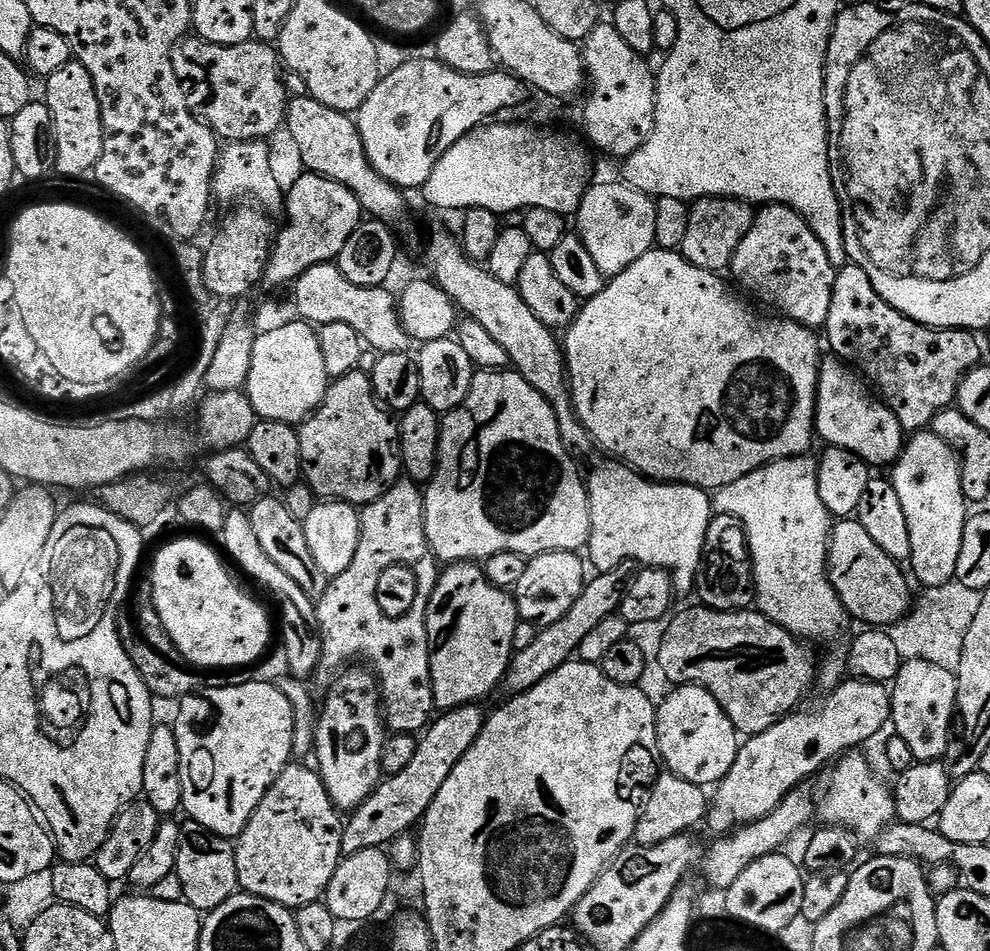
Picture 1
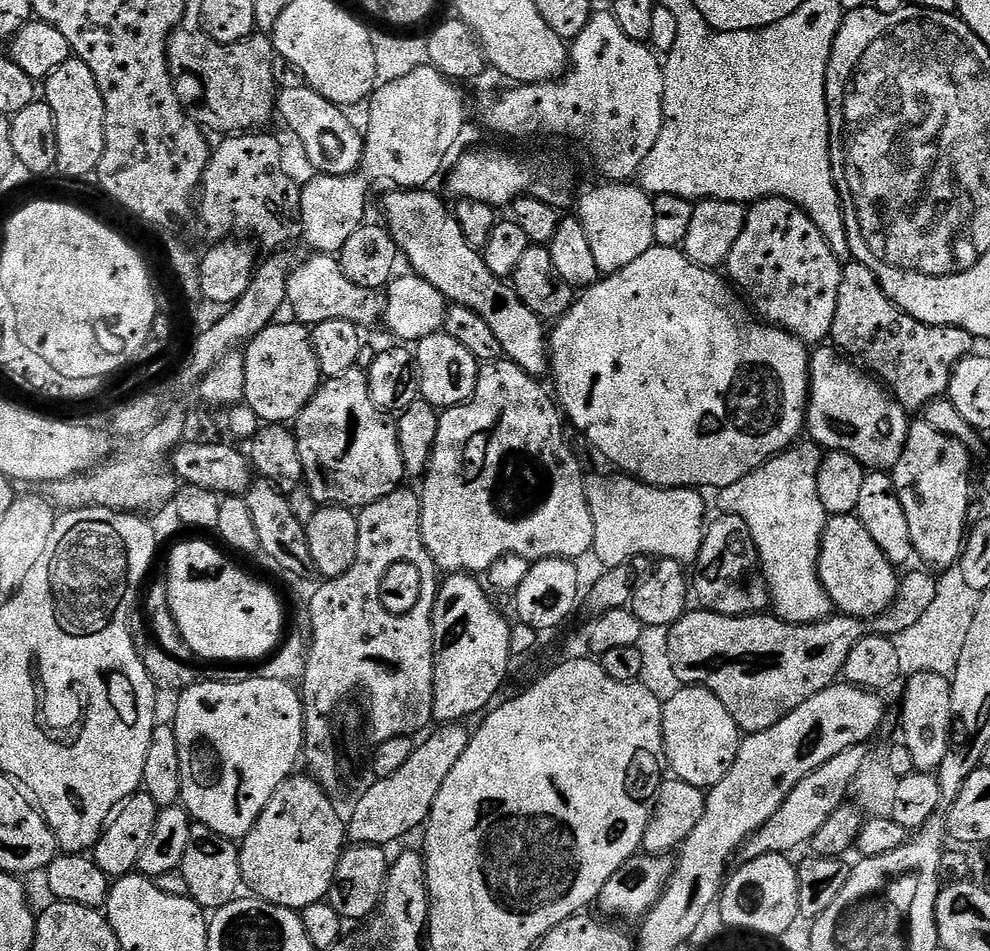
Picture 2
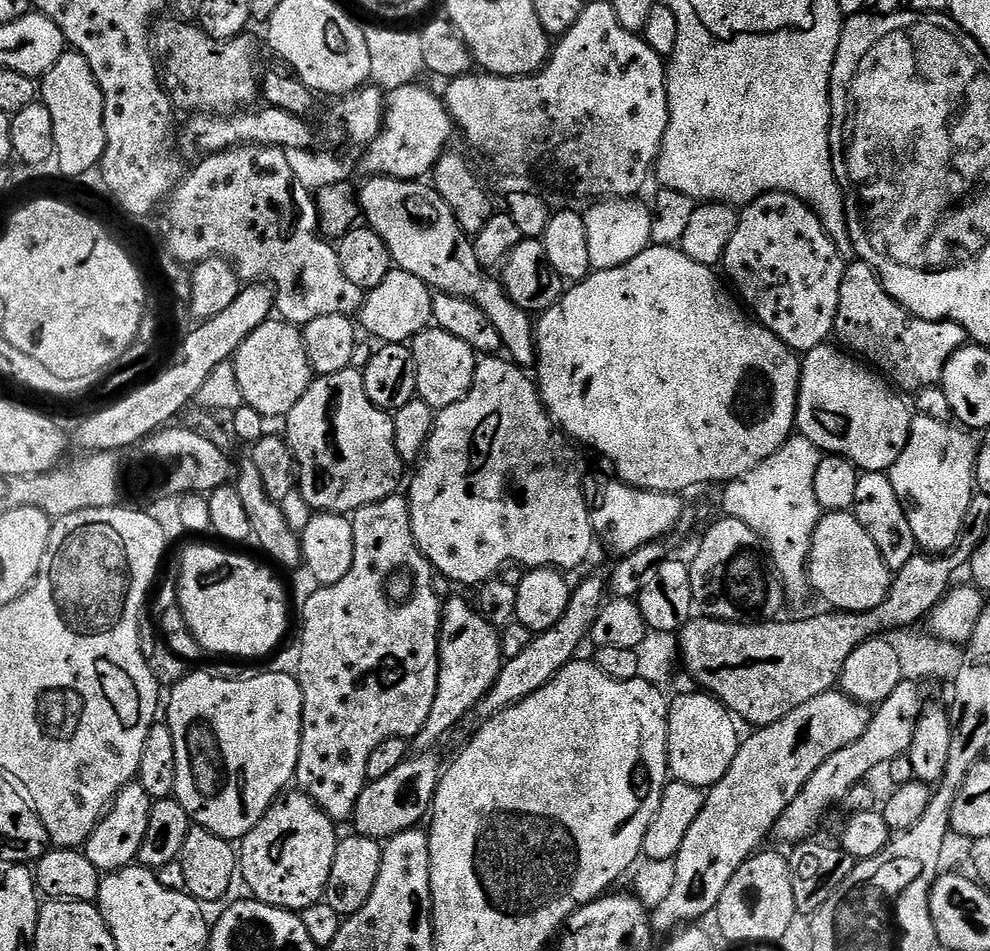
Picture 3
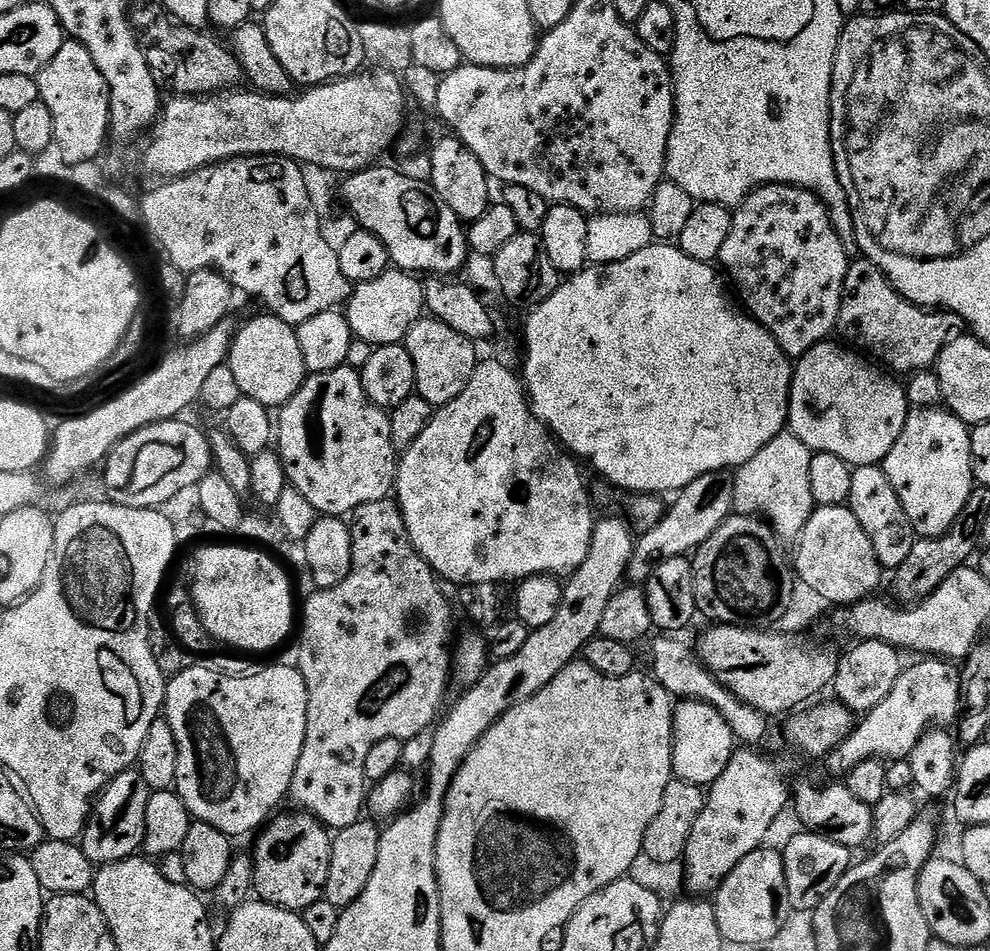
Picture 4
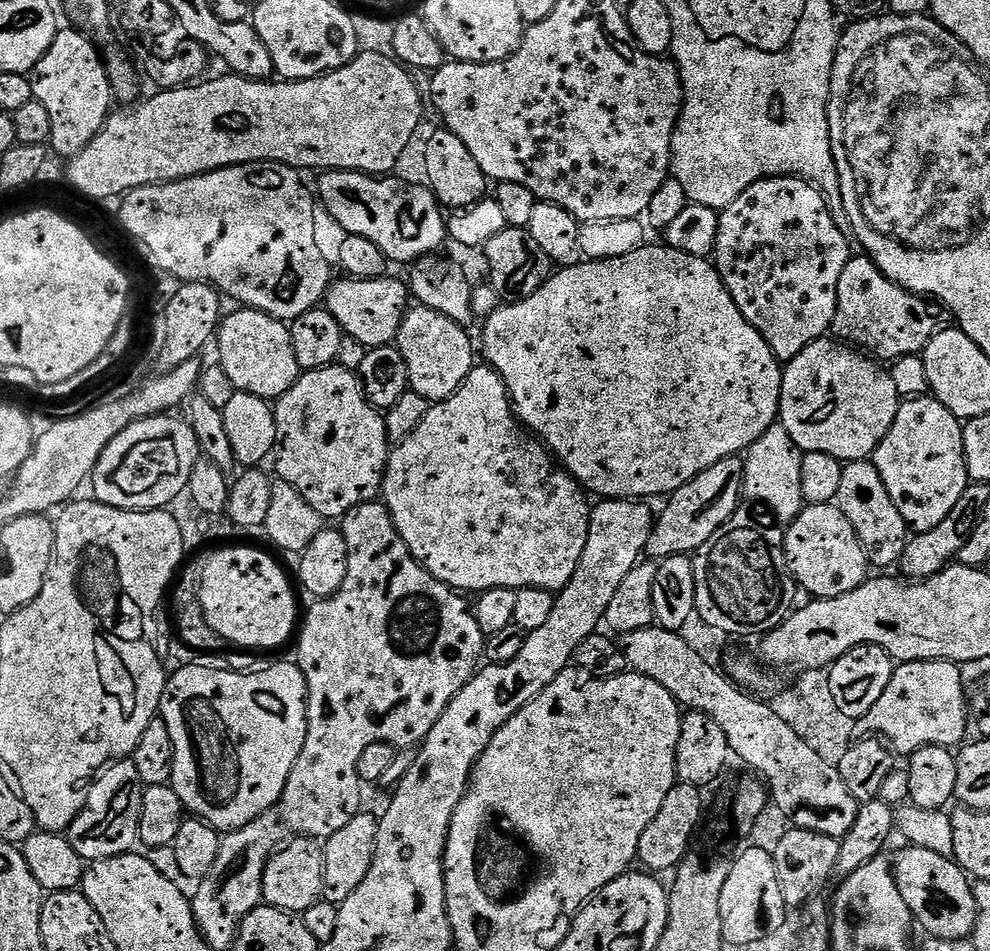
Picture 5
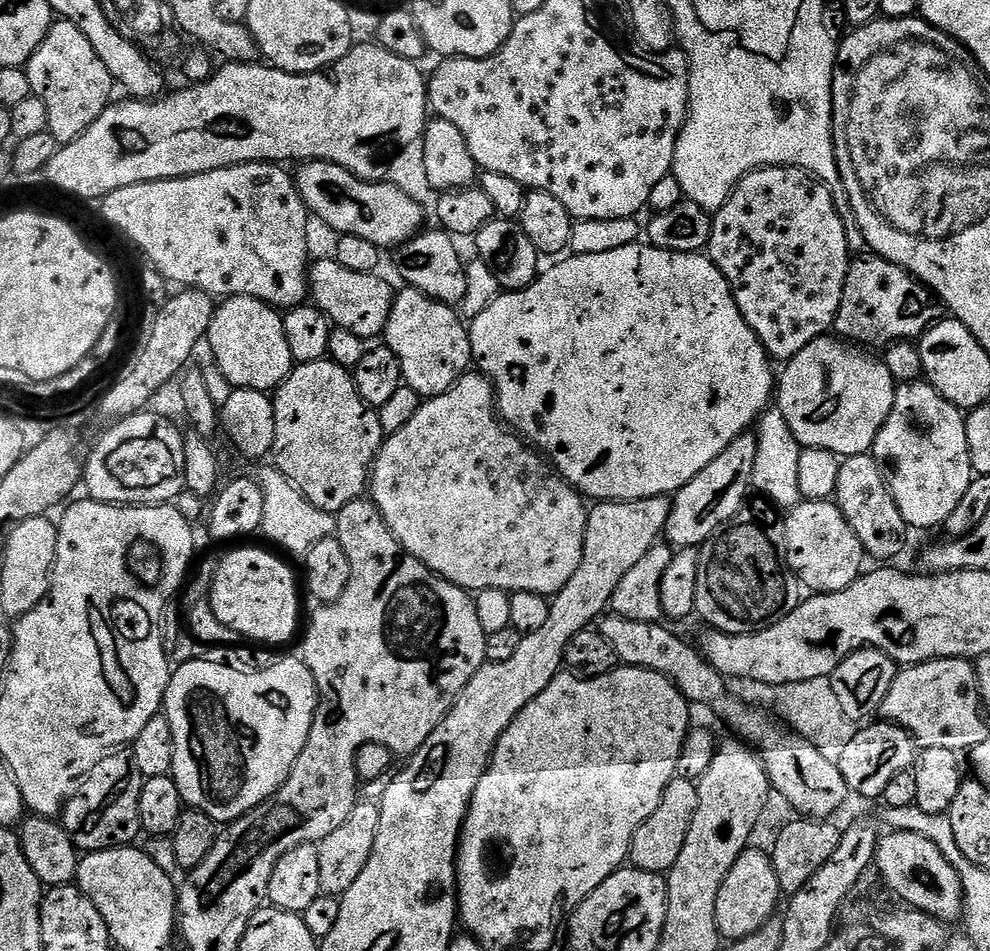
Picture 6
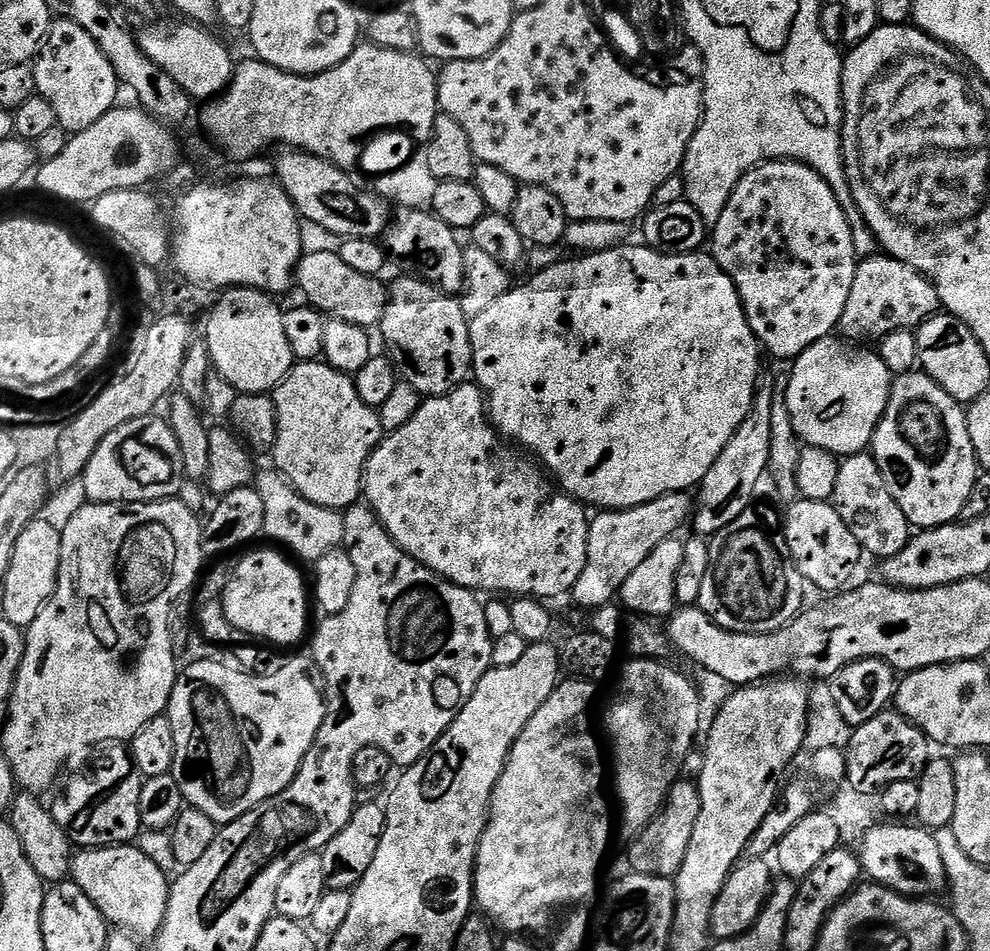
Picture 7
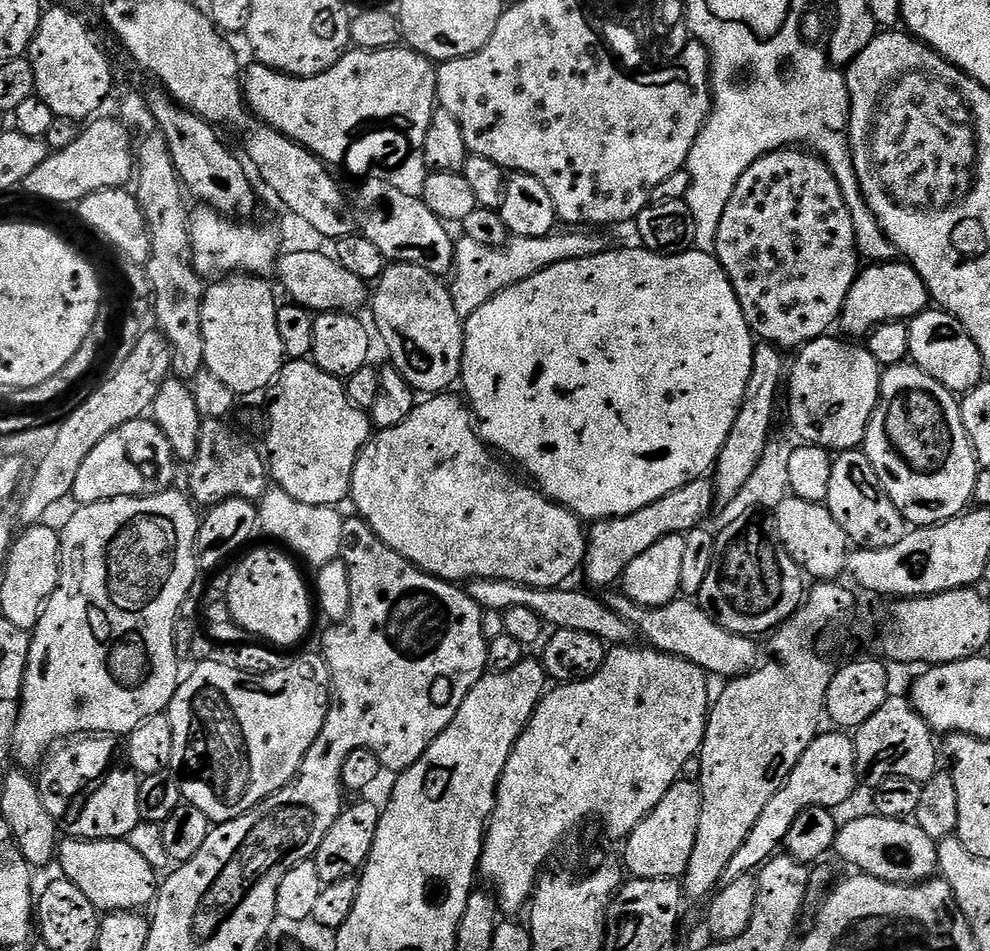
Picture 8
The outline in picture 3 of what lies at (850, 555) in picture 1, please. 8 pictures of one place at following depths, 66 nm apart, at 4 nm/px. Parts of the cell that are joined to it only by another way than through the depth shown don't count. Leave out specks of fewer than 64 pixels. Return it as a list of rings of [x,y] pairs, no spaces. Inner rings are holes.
[[[851,511],[846,512],[824,512],[821,515],[818,526],[812,535],[808,560],[806,563],[806,580],[822,599],[825,605],[841,612],[869,612],[888,597],[888,591],[892,589],[892,578],[894,573],[882,562],[882,554],[878,554],[878,546],[874,546],[874,538],[866,534],[862,522]]]

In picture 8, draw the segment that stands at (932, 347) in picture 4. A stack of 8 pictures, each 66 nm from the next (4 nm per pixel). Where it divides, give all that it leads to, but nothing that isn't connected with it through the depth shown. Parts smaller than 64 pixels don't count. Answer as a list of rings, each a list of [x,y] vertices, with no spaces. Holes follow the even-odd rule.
[[[875,262],[867,265],[868,269],[861,271],[856,280],[850,286],[850,294],[846,294],[844,308],[840,311],[839,327],[844,327],[852,338],[867,337],[879,324],[895,324],[897,322],[911,322],[918,314],[922,314],[929,307],[930,297],[928,287],[924,285],[924,279],[914,271],[912,265],[907,262],[889,262],[878,264]]]

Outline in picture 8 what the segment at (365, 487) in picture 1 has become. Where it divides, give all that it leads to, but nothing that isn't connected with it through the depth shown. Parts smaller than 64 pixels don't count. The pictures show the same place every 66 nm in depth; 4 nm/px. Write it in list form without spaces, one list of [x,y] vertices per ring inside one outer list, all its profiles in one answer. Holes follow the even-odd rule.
[[[311,359],[288,360],[280,369],[279,379],[275,381],[276,393],[268,404],[268,448],[266,463],[270,469],[275,487],[281,488],[310,506],[340,506],[349,499],[352,490],[352,475],[360,452],[368,445],[374,435],[372,417],[365,409],[359,408],[348,397],[345,381],[338,376],[326,374]]]

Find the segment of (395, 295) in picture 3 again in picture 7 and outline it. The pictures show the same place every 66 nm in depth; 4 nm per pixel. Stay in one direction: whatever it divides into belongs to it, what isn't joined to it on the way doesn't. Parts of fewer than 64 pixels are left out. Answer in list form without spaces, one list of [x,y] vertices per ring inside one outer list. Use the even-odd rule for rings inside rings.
[[[339,251],[312,252],[301,255],[294,273],[294,284],[317,312],[336,322],[350,322],[359,328],[375,329],[388,305],[388,288],[383,279],[358,274],[342,262]]]

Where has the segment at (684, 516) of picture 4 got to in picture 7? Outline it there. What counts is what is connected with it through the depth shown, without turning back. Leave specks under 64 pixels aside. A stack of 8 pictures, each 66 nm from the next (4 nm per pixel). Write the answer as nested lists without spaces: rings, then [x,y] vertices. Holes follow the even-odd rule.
[[[767,378],[761,379],[756,386],[756,396],[752,400],[742,426],[734,430],[726,450],[718,454],[718,462],[706,470],[706,478],[698,485],[694,496],[695,535],[700,538],[711,538],[718,530],[730,526],[738,514],[742,514],[753,503],[752,495],[760,484],[760,475],[768,472],[770,460],[770,410],[774,406],[774,384]]]

